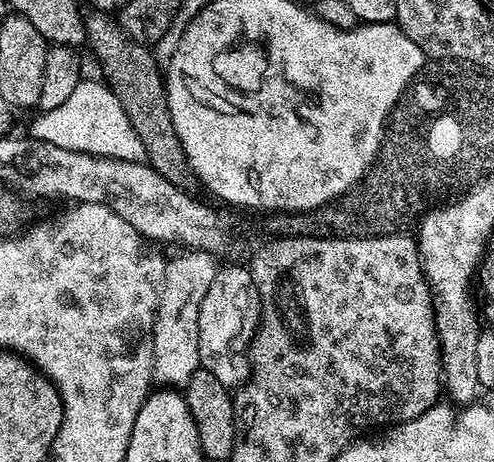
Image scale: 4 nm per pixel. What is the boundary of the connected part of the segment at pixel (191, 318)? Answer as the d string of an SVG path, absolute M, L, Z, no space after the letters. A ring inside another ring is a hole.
M206 252L185 253L168 262L166 279L160 291L158 317L154 327L153 381L165 389L185 389L189 380L200 370L198 318L201 304L217 269L216 258Z

